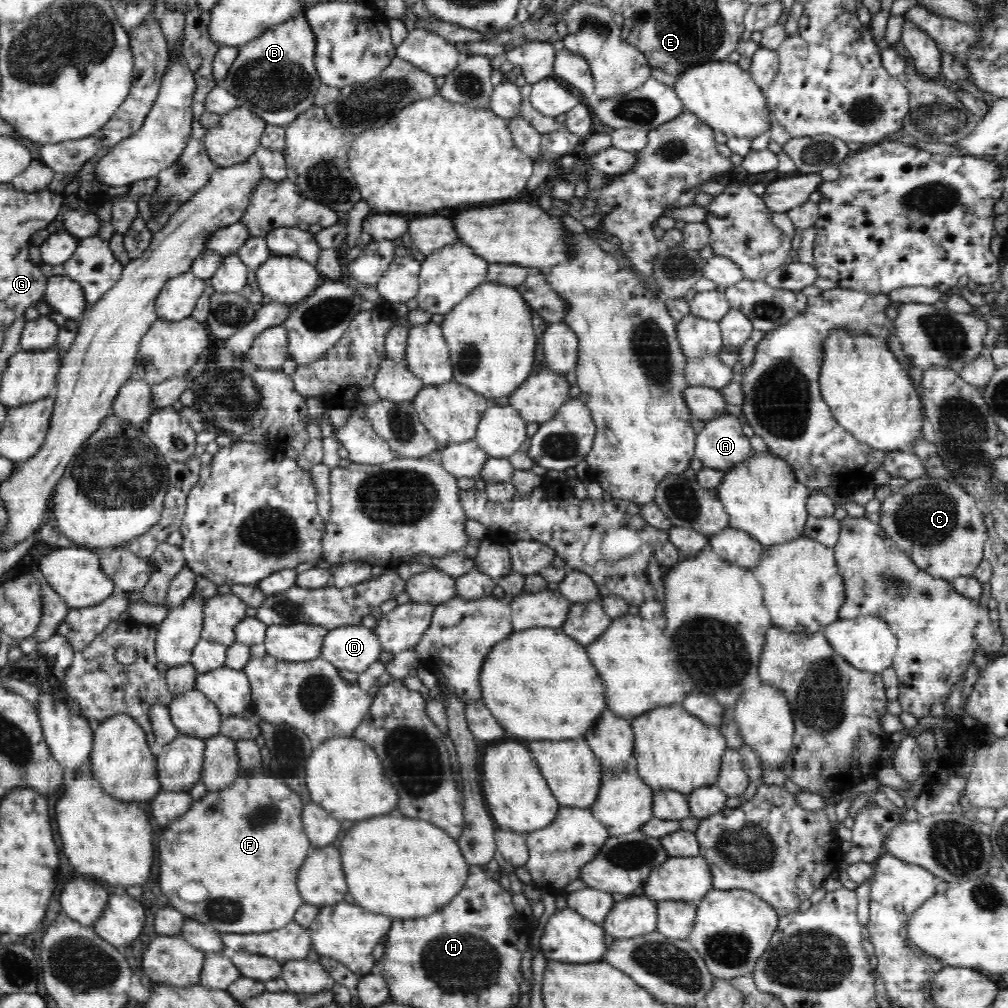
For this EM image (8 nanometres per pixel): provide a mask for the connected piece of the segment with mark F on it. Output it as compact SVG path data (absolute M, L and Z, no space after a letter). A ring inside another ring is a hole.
M243 770L240 776L224 790L207 791L202 798L194 802L186 814L172 822L172 828L164 830L164 834L158 840L158 860L160 860L160 876L162 876L160 888L162 888L162 894L170 901L169 905L180 910L190 920L198 920L198 922L210 926L212 930L228 932L228 934L236 934L236 932L239 934L250 934L250 932L268 933L283 929L284 926L294 921L296 911L305 904L299 891L296 890L300 867L304 865L306 857L309 855L308 852L313 849L302 824L304 803L300 795L290 789L280 777L272 774L268 776L262 776L262 774L251 776L252 773L252 770Z

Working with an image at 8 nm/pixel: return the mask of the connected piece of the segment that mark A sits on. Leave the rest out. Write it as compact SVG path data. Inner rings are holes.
M724 414L705 423L695 440L695 457L702 461L703 467L722 471L735 469L755 454L736 416Z

